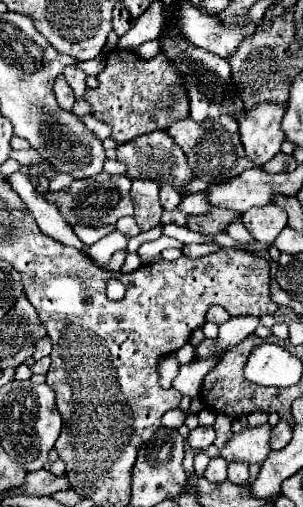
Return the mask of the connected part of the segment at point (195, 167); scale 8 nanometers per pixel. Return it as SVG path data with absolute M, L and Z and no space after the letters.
M221 115L217 119L209 117L203 123L193 121L191 117L175 121L167 133L175 139L175 143L183 149L183 153L187 155L189 167L191 171L205 179L207 183L221 183L227 181L231 177L235 177L237 173L243 173L245 169L255 167L243 153L243 145L239 141L239 129L237 129L237 121L231 115Z

